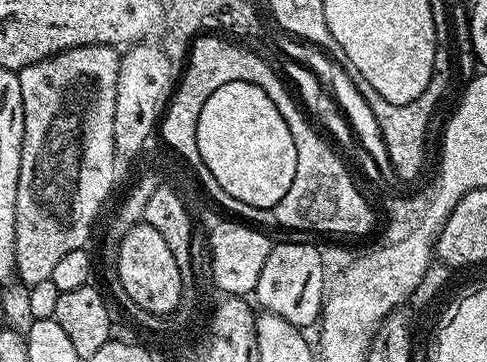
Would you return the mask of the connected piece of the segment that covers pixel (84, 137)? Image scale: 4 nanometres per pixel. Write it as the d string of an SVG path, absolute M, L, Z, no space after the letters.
M91 44L47 56L19 69L25 124L17 188L17 274L24 284L47 285L58 261L70 254L70 250L89 243L92 227L116 184L114 102L118 94L120 57L121 53L113 45Z

